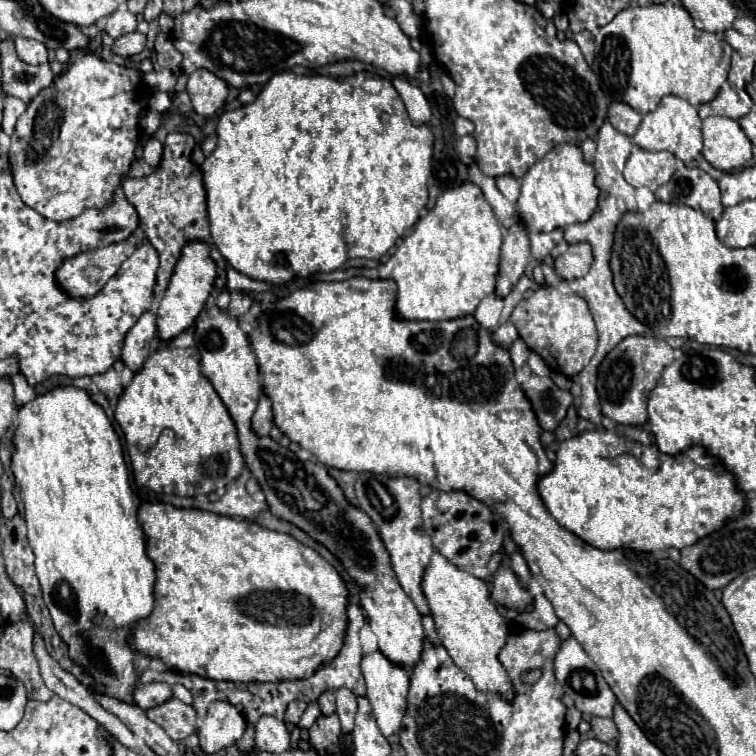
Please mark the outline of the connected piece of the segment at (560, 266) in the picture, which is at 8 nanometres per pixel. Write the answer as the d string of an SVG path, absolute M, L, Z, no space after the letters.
M570 244L566 254L554 258L554 270L566 282L582 278L588 272L590 264L592 264L592 250L588 244Z

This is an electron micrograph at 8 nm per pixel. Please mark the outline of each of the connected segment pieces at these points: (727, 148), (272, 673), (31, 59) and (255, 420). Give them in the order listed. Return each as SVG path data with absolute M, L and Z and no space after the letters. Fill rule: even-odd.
M710 116L702 120L702 156L716 170L730 172L742 168L752 158L752 144L732 118Z
M144 504L138 510L138 518L140 524L146 532L146 550L148 556L154 560L156 568L158 568L158 580L154 586L154 596L156 596L156 606L152 610L152 614L140 622L134 624L132 632L130 632L130 642L132 646L146 654L146 656L154 656L160 658L162 662L166 662L172 668L178 668L180 672L186 674L196 674L200 678L210 678L210 680L226 680L226 682L284 682L284 680L302 680L308 678L316 672L316 668L324 666L326 662L330 662L342 642L344 642L344 634L346 634L346 626L348 626L348 618L346 618L346 606L348 606L348 590L346 590L346 582L342 580L342 576L336 572L336 568L324 560L316 550L312 550L310 546L300 544L298 540L294 540L288 534L280 534L280 532L272 532L272 530L264 530L258 524L250 524L244 520L236 520L236 518L226 518L226 516L218 516L212 512L202 512L202 510L184 510L184 508L174 508L172 504Z
M14 38L14 46L16 46L16 54L22 62L26 64L46 64L48 62L48 54L46 54L46 46L38 40L28 40L28 38Z
M262 396L258 400L258 406L256 406L254 414L252 414L252 432L256 436L264 438L264 436L268 436L270 428L272 428L272 406L270 406L268 398Z

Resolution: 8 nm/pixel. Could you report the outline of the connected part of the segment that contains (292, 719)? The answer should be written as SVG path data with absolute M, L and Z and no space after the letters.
M300 700L300 702L292 702L292 704L288 706L288 710L286 710L286 718L284 718L284 722L296 724L298 718L300 718L300 714L304 712L304 708L306 708L306 704L304 704L302 700Z

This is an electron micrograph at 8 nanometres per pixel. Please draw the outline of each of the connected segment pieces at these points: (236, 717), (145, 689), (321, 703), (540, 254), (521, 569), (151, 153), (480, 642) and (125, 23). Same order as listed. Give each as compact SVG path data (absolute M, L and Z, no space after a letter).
M212 702L206 718L196 720L198 744L206 754L216 754L234 746L246 728L246 720L238 708L228 702Z
M150 682L150 684L144 684L142 688L138 688L134 698L142 710L148 710L148 708L160 706L168 698L172 698L172 686L168 686L166 682Z
M324 692L320 698L318 698L318 708L320 712L326 716L326 714L332 714L336 710L336 702L334 702L334 694L332 692Z
M554 230L548 234L530 234L530 254L534 260L542 260L550 254L554 244L562 240L562 230Z
M514 552L514 554L510 554L510 566L512 566L512 570L516 570L516 574L518 574L518 578L520 578L522 586L528 586L530 574L528 574L526 562L524 562L524 558L522 558L522 554L520 554L520 552Z
M150 136L150 140L146 142L144 150L142 150L142 158L150 164L150 166L158 166L160 164L160 158L162 158L162 144Z
M432 554L428 570L422 580L422 590L428 600L428 608L436 622L436 632L452 662L474 682L478 692L500 694L504 700L512 700L514 690L508 674L498 660L502 646L508 640L508 624L490 598L490 586L474 578L472 574L452 566L442 554Z
M120 6L116 12L112 12L110 16L106 16L102 22L100 22L100 28L110 36L110 38L120 38L122 34L128 34L128 32L134 32L136 30L136 18L134 14L124 6Z

